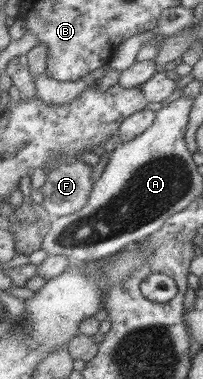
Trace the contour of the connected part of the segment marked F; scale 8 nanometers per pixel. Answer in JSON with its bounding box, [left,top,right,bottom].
[39,162,93,217]

